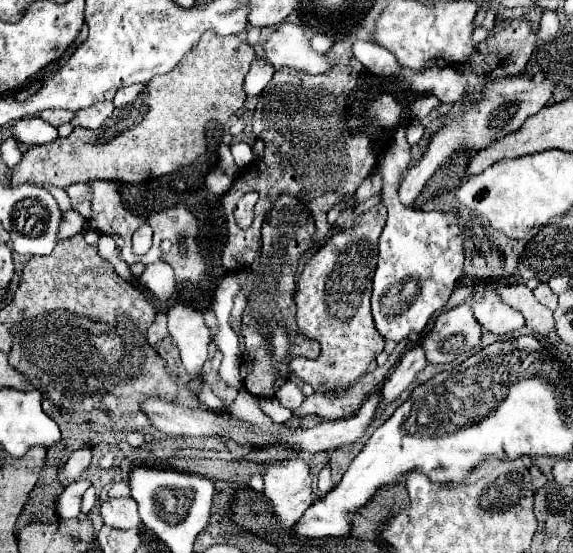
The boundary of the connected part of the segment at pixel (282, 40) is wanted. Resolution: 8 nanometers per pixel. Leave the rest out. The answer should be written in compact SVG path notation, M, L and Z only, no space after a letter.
M285 22L265 42L265 60L275 70L289 66L313 76L329 72L337 62L331 60L327 54L315 52L309 40L311 38L305 26Z

